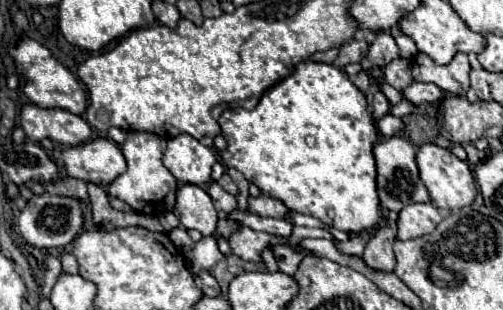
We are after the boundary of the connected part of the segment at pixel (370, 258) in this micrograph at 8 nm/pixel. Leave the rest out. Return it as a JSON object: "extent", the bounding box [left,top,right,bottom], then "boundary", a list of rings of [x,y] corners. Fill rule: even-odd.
{"extent":[363,227,395,271],"boundary":[[[393,227],[377,229],[365,245],[365,253],[363,253],[365,263],[373,269],[379,269],[379,271],[393,271],[393,267],[395,267],[393,243],[395,243],[395,229]]]}

